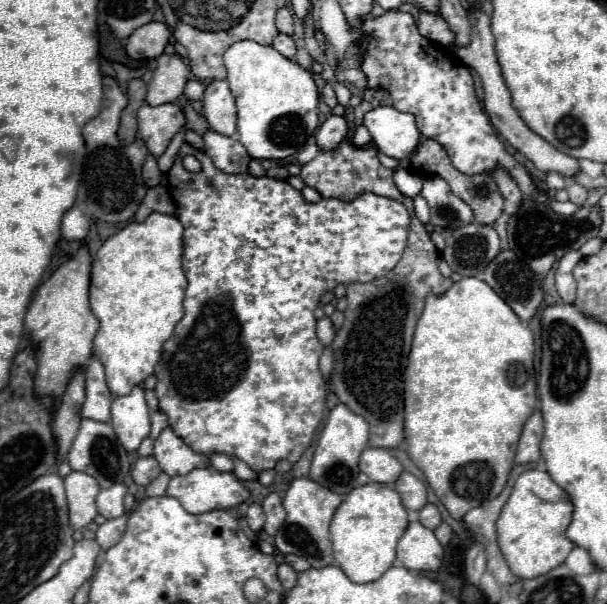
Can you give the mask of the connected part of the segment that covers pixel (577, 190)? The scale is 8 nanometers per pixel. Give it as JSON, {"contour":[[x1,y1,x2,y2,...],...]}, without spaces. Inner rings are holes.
{"contour":[[572,181,572,183,566,187,566,191,568,191,568,195,570,195,570,201,572,201,572,203,576,203,578,207,582,207,582,205,584,205,588,189,584,189,582,185,578,185,578,183,574,183,574,181]]}

